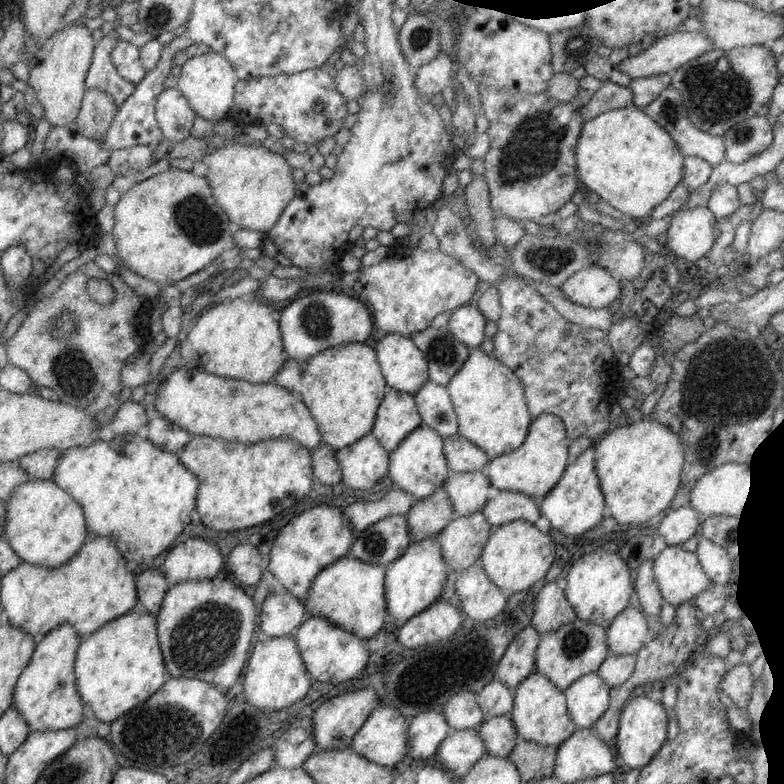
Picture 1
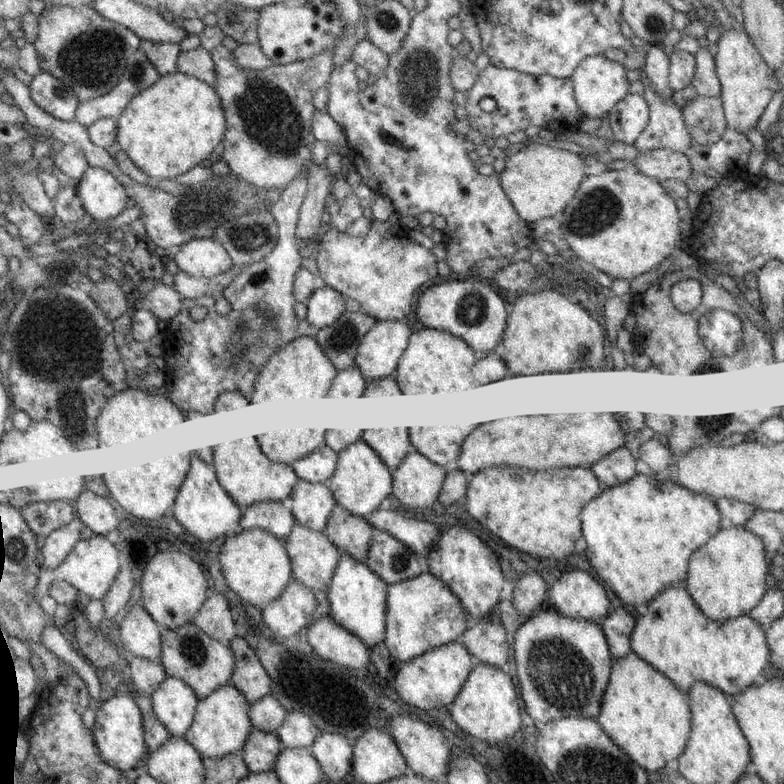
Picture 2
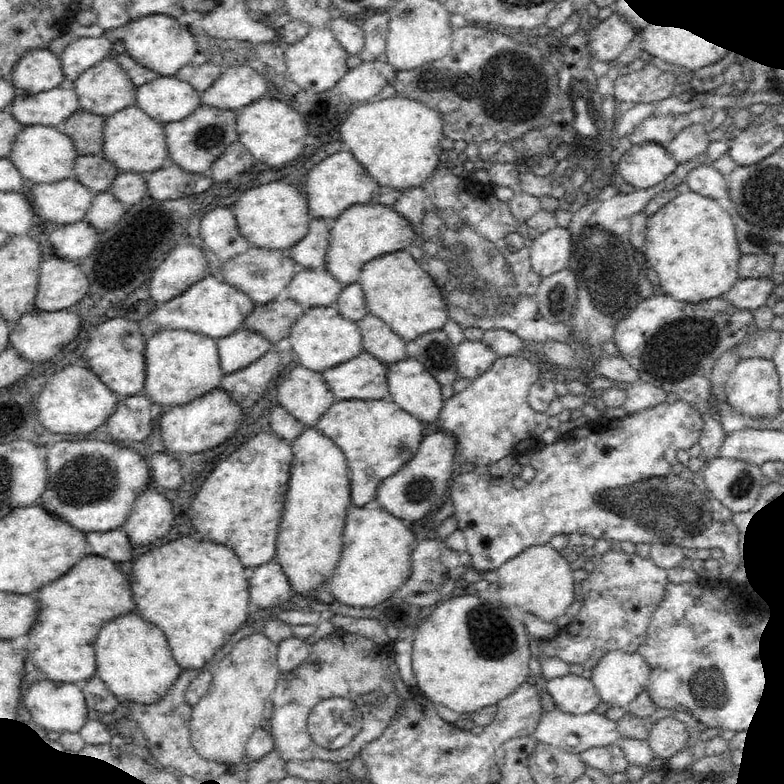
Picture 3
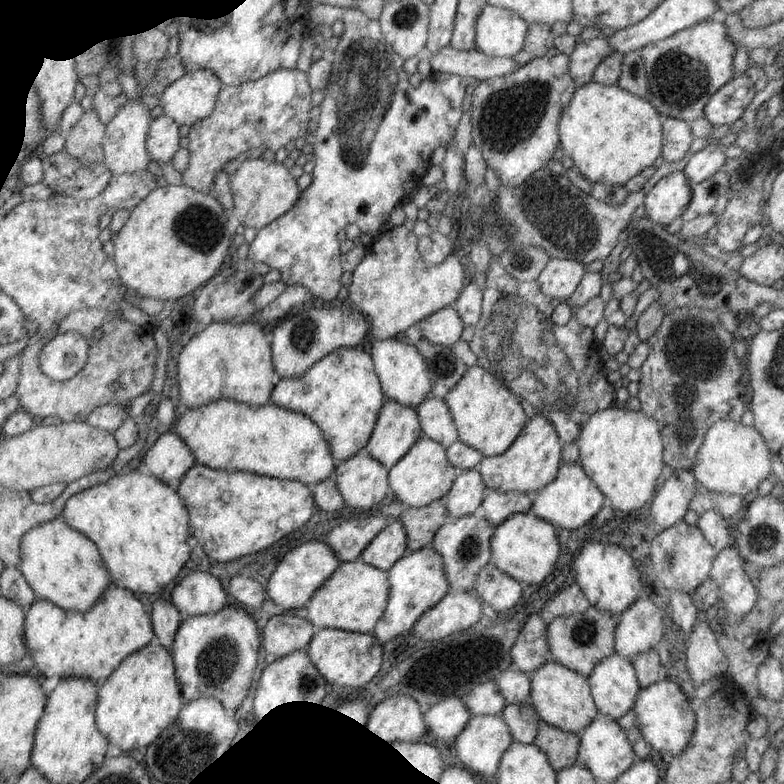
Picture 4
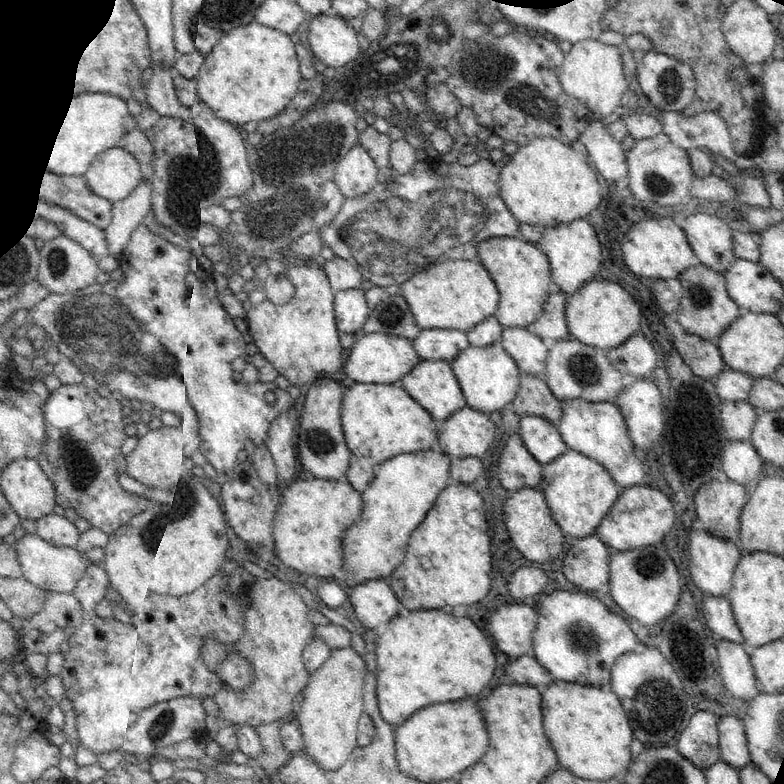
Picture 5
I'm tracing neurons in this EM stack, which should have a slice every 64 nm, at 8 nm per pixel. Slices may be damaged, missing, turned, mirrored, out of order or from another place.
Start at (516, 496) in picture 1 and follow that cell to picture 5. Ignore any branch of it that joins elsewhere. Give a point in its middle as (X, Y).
(550, 326)

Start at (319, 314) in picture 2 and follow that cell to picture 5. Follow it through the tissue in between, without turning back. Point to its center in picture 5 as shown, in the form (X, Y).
(351, 311)

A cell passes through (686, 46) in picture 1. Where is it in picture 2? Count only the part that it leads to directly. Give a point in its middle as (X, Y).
(147, 23)

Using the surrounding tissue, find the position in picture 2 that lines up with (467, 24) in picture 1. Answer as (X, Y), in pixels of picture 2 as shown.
(345, 4)

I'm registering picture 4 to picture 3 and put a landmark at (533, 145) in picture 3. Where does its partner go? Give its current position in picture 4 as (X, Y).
(650, 313)

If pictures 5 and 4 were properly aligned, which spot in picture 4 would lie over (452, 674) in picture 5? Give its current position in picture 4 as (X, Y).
(132, 555)

